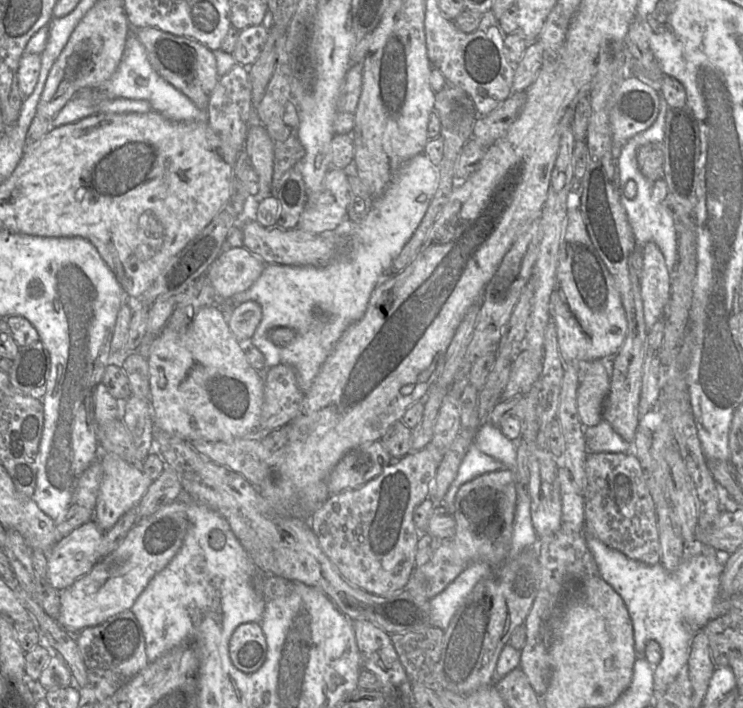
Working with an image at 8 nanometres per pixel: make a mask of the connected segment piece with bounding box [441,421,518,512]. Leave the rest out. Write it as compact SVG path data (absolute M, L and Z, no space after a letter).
M491 422L483 423L478 428L474 442L469 446L441 505L454 512L455 495L460 486L484 473L509 469L515 476L517 452L517 441L508 439Z

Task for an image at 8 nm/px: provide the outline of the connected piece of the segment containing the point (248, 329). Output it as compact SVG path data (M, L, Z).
M247 301L236 305L226 315L228 326L236 339L248 343L261 320L262 309L257 302Z

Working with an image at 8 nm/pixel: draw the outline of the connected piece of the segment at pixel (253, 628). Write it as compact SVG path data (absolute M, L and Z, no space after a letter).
M243 623L234 630L229 641L229 655L237 669L244 673L256 672L263 665L266 654L261 623Z

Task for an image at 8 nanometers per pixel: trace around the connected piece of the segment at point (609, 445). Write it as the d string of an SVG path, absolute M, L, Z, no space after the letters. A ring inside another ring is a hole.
M603 418L597 425L585 427L584 437L588 452L632 454L630 443L617 434Z

